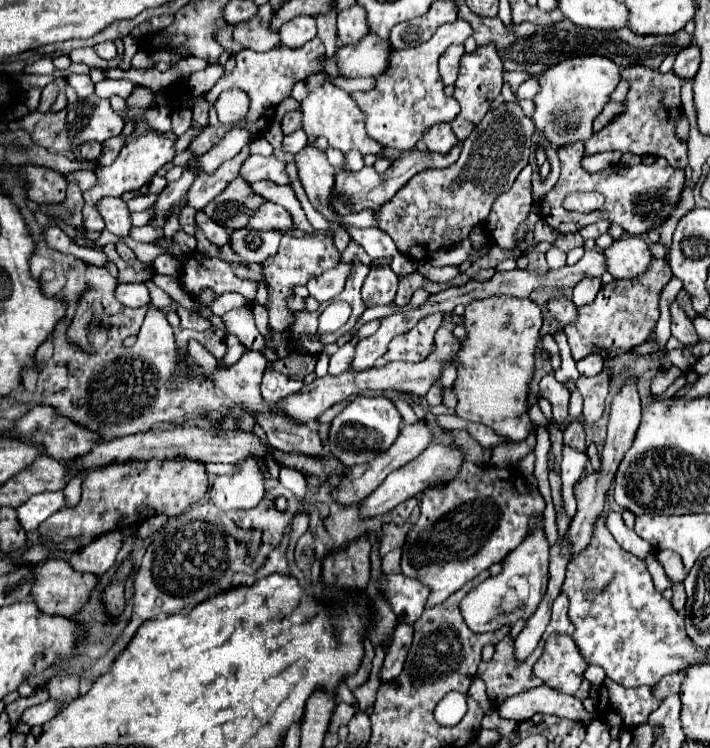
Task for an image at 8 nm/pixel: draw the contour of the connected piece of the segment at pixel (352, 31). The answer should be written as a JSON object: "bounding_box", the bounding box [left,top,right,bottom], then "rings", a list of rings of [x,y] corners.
{"bounding_box":[338,4,368,44],"rings":[[[354,4],[338,12],[338,44],[356,44],[368,34],[366,10],[360,4]]]}

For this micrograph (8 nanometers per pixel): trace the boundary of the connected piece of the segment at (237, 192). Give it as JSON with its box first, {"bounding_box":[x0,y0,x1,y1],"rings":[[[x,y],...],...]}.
{"bounding_box":[204,176,266,232],"rings":[[[238,176],[222,194],[218,194],[204,208],[204,212],[232,232],[238,230],[238,226],[246,226],[250,214],[264,202],[266,200],[262,196],[256,196],[246,180]]]}

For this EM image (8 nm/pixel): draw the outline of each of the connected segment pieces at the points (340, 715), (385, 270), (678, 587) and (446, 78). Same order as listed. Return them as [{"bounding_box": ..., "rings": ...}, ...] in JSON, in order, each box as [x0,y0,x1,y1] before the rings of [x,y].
[{"bounding_box":[330,702,354,732],"rings":[[[340,702],[336,706],[336,710],[334,710],[334,716],[332,716],[332,722],[330,722],[330,732],[338,732],[338,726],[340,724],[348,724],[352,716],[354,716],[354,708],[344,704],[344,702]]]},{"bounding_box":[362,264,398,308],"rings":[[[388,264],[372,266],[362,286],[362,300],[368,308],[380,304],[392,304],[396,290],[398,290],[398,276],[392,274],[392,268]]]},{"bounding_box":[671,583,687,611],"rings":[[[683,583],[674,585],[672,587],[672,590],[673,590],[673,597],[671,599],[671,604],[675,610],[679,611],[685,607],[687,599]]]},{"bounding_box":[440,44,464,86],"rings":[[[454,44],[454,46],[448,46],[448,50],[440,56],[440,76],[442,76],[442,82],[446,86],[454,84],[456,82],[456,76],[458,76],[458,64],[460,64],[460,58],[464,54],[464,46],[462,44]]]}]

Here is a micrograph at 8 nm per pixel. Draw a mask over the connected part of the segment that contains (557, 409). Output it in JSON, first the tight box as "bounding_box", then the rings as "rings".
{"bounding_box":[540,376,570,422],"rings":[[[544,376],[540,380],[540,394],[542,398],[546,398],[552,404],[552,412],[554,412],[554,420],[562,422],[568,416],[568,400],[570,400],[570,392],[564,384],[560,384],[554,376]]]}

